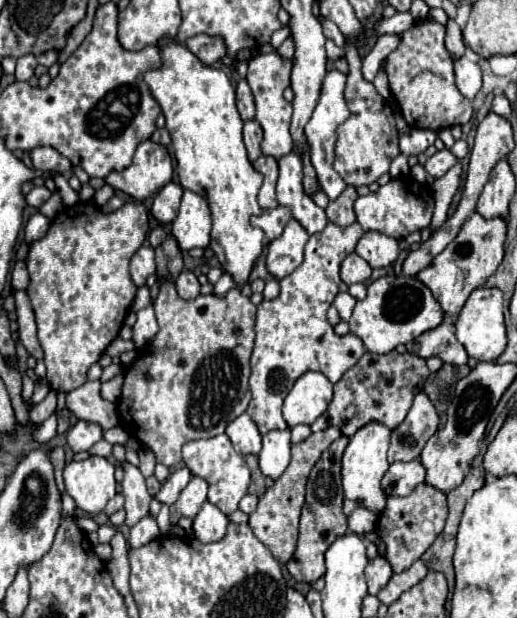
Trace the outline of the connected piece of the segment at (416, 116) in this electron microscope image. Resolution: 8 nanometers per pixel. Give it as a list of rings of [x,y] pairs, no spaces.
[[[416,22],[410,30],[402,32],[400,46],[386,58],[390,92],[410,128],[442,130],[456,124],[464,126],[472,118],[472,102],[464,98],[454,84],[454,66],[444,46],[444,34],[446,28],[438,22]]]

